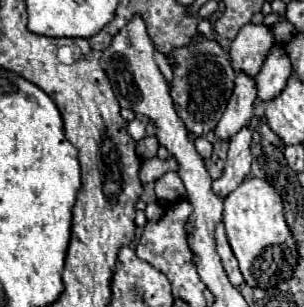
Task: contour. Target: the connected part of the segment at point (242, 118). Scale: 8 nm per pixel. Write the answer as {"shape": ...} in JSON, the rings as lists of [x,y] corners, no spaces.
{"shape":[[[239,72],[235,80],[235,90],[231,96],[231,102],[227,104],[227,110],[223,112],[223,118],[215,126],[215,138],[221,142],[229,142],[243,126],[249,124],[253,118],[253,100],[257,96],[257,88],[251,76]]]}

